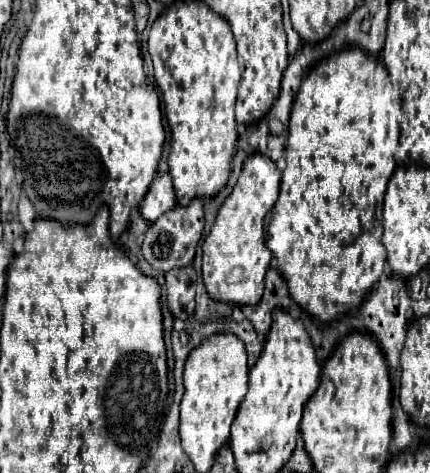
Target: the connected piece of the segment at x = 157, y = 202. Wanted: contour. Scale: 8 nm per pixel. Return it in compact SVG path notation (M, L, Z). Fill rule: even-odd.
M157 174L153 178L143 202L139 204L141 216L147 222L155 222L163 212L167 212L173 206L175 206L175 194L173 194L171 176L169 174Z

